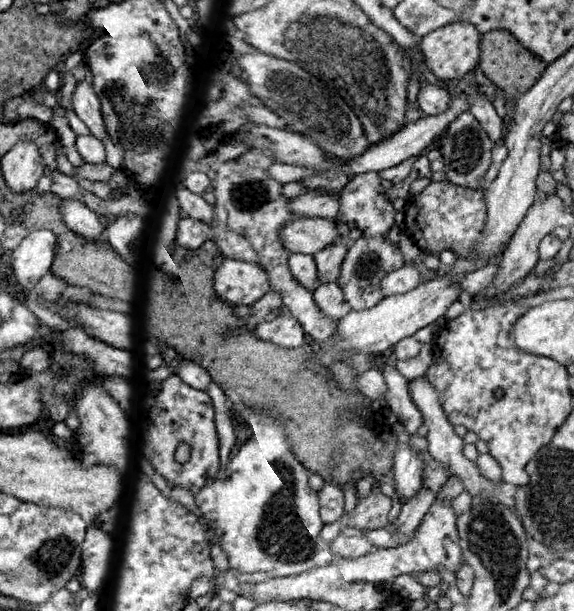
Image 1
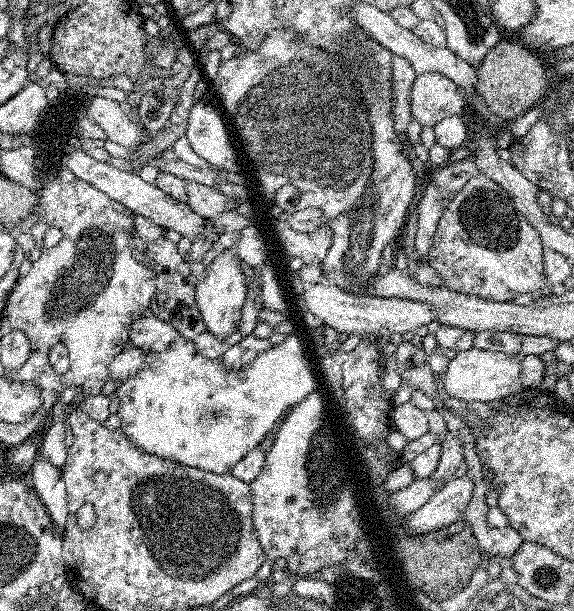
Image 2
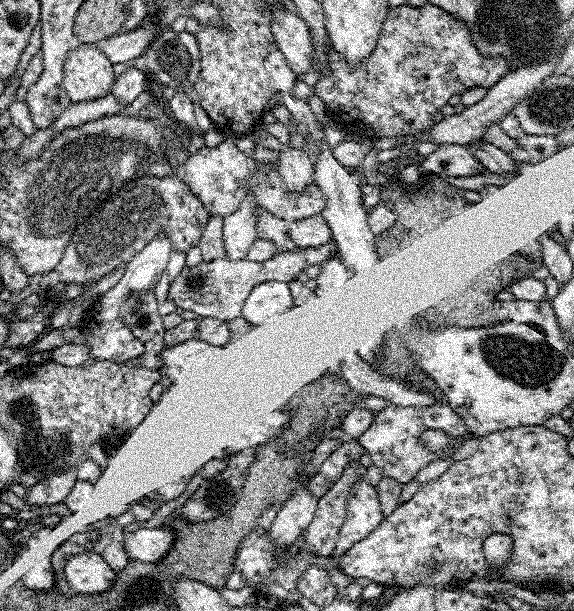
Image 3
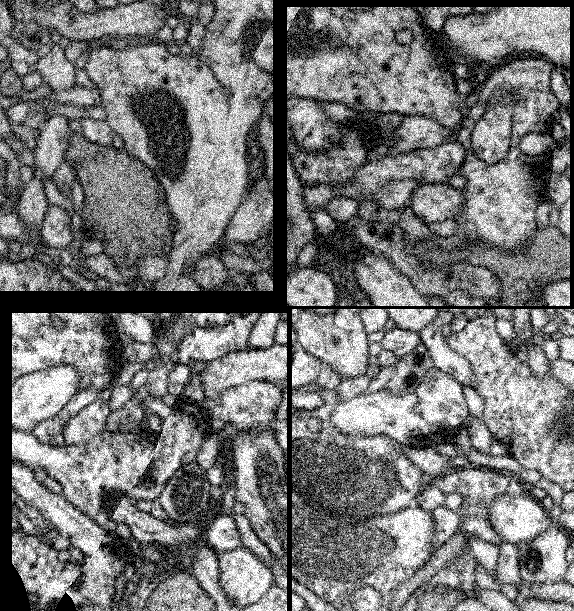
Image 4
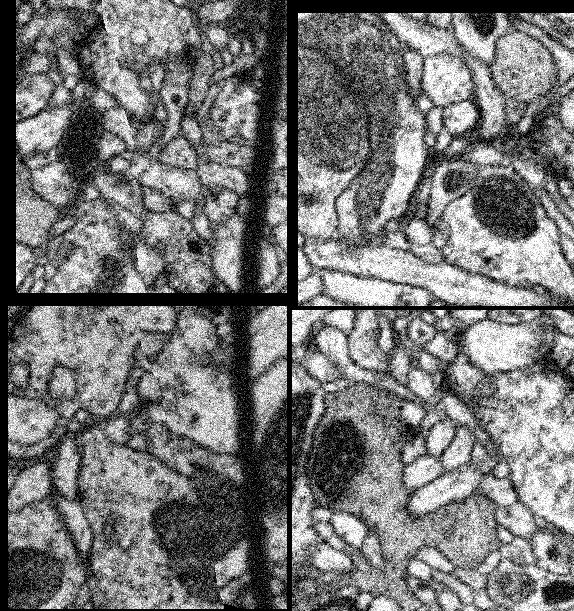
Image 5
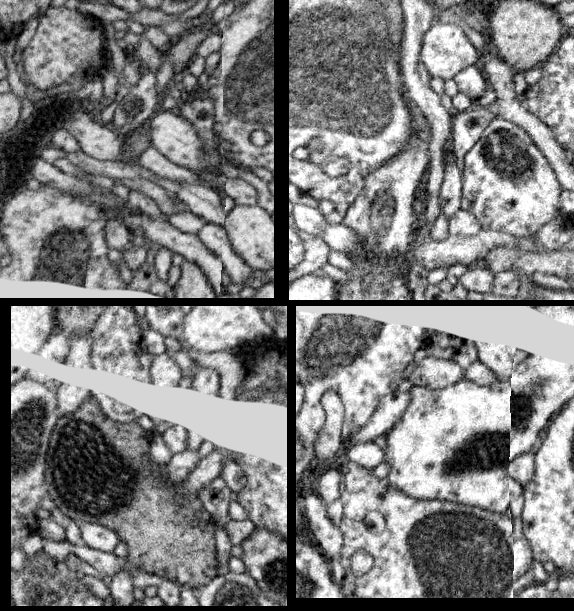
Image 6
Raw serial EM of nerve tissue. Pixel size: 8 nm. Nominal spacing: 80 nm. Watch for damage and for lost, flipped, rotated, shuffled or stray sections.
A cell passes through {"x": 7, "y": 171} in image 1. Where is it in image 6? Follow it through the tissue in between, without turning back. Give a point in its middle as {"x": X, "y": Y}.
{"x": 3, "y": 113}

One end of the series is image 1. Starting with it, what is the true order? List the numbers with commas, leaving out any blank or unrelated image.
1, 3, 4, 5, 2, 6

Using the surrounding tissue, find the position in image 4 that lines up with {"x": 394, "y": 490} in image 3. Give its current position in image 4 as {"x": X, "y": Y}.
{"x": 372, "y": 129}

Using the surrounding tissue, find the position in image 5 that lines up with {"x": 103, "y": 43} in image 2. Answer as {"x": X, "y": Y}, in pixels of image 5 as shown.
{"x": 123, "y": 15}

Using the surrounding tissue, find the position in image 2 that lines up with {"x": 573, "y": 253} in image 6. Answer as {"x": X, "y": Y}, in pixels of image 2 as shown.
{"x": 548, "y": 313}

